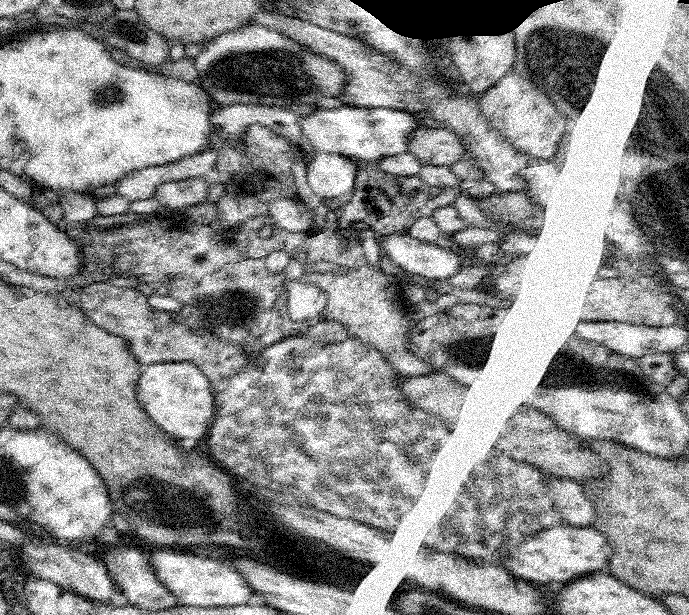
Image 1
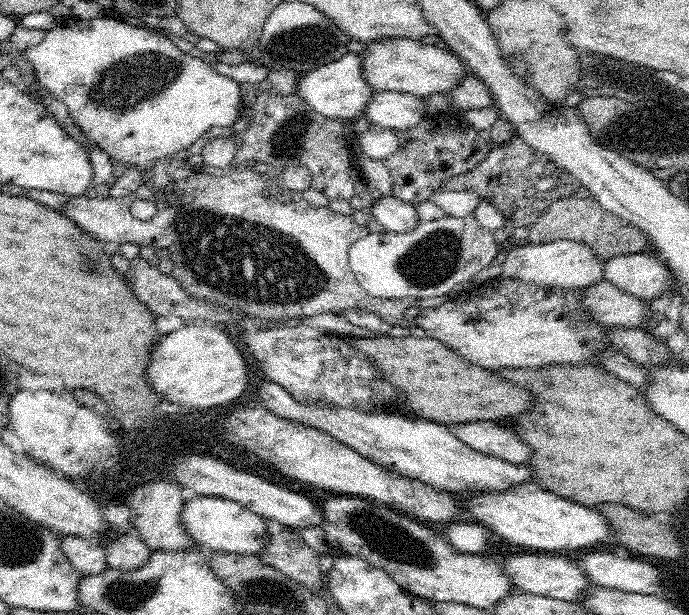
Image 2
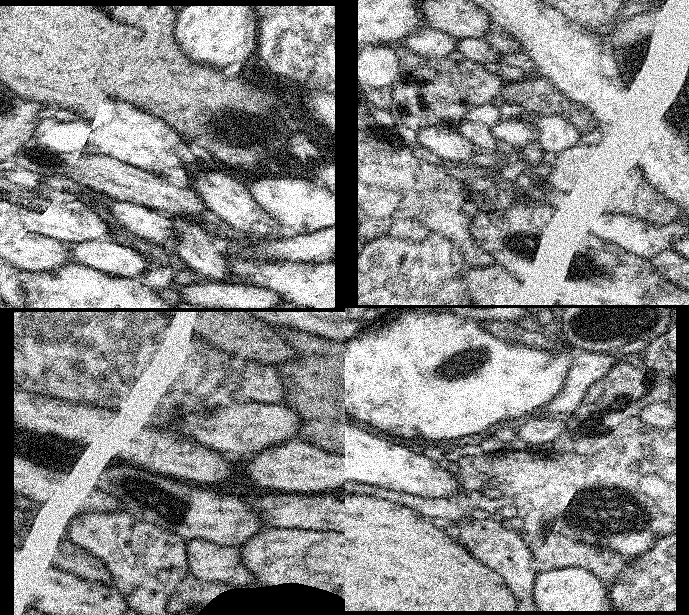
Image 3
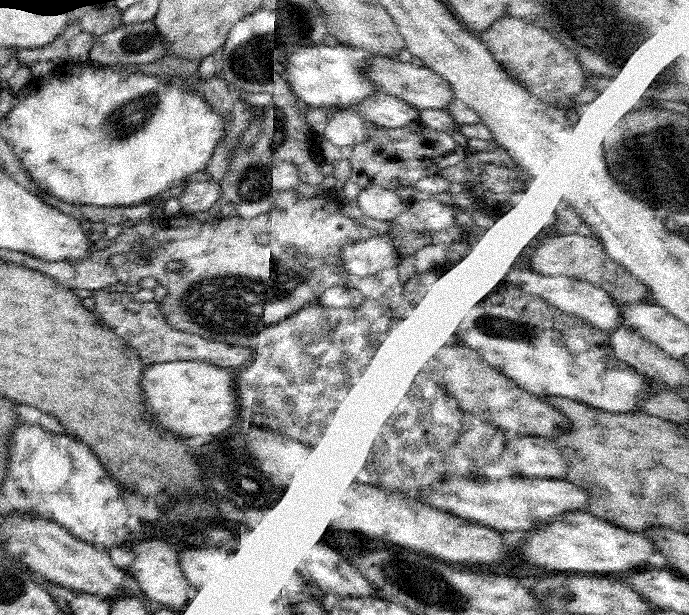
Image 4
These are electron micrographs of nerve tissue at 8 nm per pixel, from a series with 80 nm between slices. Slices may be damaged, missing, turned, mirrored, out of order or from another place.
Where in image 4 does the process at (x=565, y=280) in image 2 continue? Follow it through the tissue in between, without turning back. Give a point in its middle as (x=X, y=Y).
(x=575, y=298)

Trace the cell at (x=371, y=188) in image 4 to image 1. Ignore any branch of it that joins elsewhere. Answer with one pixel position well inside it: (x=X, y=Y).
(x=430, y=261)

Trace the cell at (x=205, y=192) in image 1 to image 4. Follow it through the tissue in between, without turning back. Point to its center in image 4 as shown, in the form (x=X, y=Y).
(x=198, y=197)

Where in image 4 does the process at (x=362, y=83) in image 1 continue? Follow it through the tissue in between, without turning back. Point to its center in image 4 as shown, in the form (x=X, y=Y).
(x=355, y=19)

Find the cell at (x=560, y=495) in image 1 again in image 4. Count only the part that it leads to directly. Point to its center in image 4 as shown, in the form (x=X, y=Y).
(x=538, y=458)

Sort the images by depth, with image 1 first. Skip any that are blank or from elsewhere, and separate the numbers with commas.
1, 3, 4, 2

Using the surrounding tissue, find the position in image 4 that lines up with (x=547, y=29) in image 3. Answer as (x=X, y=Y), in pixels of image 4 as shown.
(x=520, y=104)

